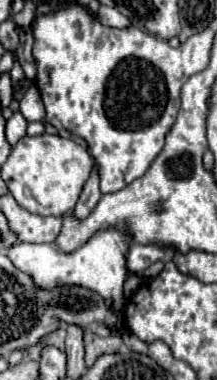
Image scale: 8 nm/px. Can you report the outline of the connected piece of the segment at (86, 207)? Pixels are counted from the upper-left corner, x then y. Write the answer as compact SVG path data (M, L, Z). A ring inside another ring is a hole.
M95 165L95 167L93 167L93 173L91 173L91 177L87 179L85 189L83 189L83 193L81 193L81 197L79 197L77 205L75 205L75 215L77 215L79 219L85 219L85 217L95 209L95 205L97 205L99 199L101 199L99 173L97 173L97 165Z

